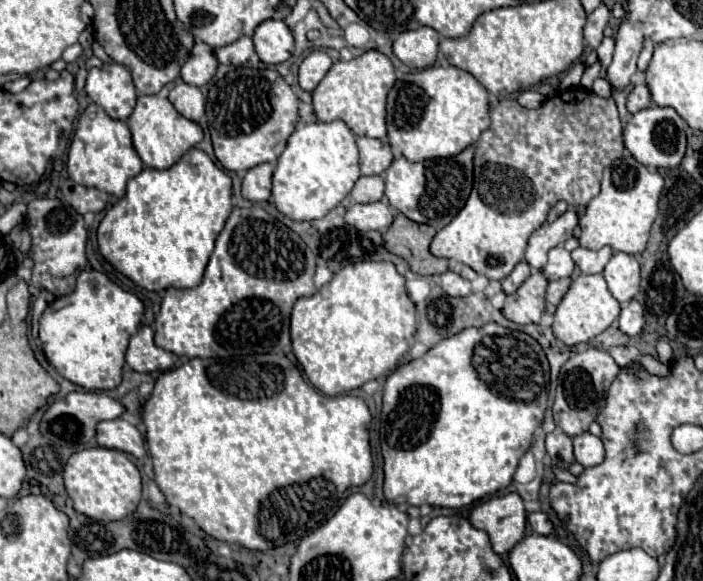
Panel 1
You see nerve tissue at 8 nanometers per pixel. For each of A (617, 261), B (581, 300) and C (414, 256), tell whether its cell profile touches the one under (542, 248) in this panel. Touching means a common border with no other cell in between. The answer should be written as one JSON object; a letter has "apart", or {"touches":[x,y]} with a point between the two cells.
{"A":"apart","B":"apart","C":"apart"}

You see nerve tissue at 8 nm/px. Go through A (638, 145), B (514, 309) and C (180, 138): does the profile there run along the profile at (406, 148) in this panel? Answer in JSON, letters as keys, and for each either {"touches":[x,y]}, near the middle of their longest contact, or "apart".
{"A":"apart","B":"apart","C":"apart"}

